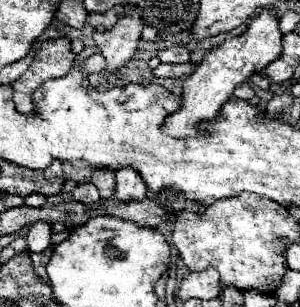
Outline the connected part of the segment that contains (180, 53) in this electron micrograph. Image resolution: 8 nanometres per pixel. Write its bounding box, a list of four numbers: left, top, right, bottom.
[158,46,190,64]

